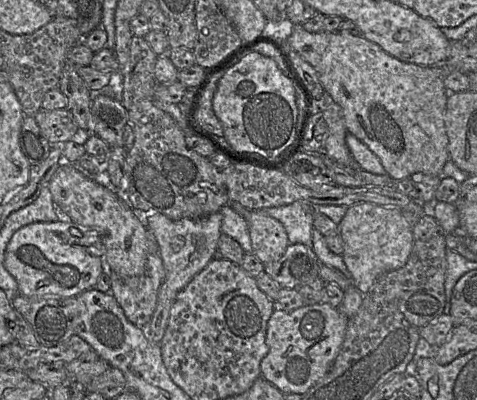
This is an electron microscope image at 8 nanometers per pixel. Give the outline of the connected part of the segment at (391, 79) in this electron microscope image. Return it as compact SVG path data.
M295 24L291 33L288 29L278 33L281 41L286 42L317 71L324 90L340 106L348 132L368 146L392 179L401 181L418 173L443 176L444 165L449 160L445 128L449 92L444 86L444 79L456 70L448 64L421 66L400 61L376 43L347 32L311 33L301 24Z

